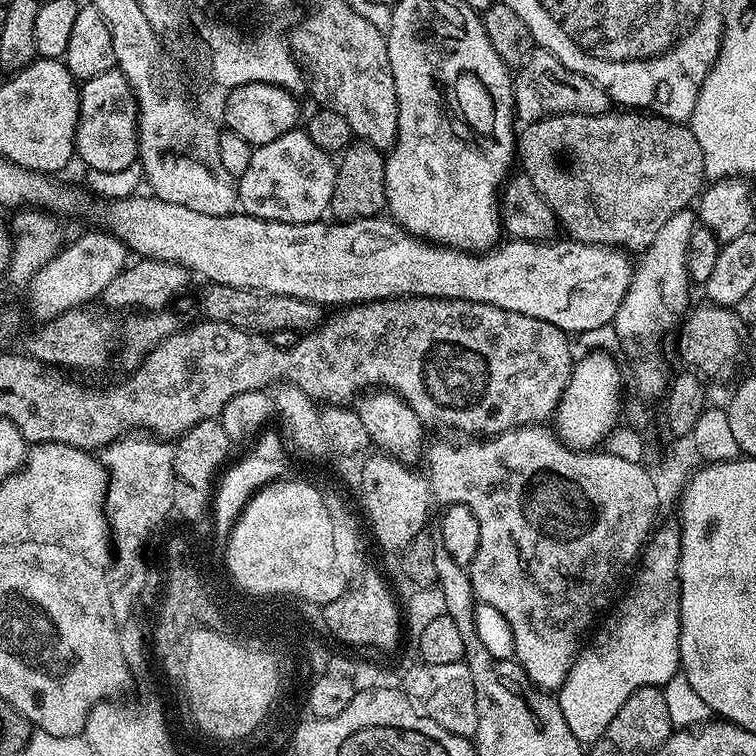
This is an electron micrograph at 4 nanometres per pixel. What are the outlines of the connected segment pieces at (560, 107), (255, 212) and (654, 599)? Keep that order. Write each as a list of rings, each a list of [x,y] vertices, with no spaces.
[[[543,50],[533,51],[523,68],[515,73],[512,93],[516,99],[515,119],[524,126],[543,120],[546,114],[601,116],[610,108],[608,94],[604,89],[590,78],[570,70],[570,66],[562,66],[554,54]]]
[[[293,130],[274,138],[274,142],[257,144],[250,154],[250,166],[238,178],[238,204],[243,215],[259,220],[273,220],[287,224],[314,224],[321,219],[323,212],[332,207],[334,186],[336,185],[337,161],[322,146],[310,142],[307,131]]]
[[[675,527],[659,532],[649,539],[639,557],[640,573],[632,589],[620,605],[611,609],[609,620],[599,625],[600,633],[591,637],[592,645],[581,647],[566,682],[558,690],[562,718],[566,718],[570,734],[585,746],[605,739],[614,714],[622,710],[626,698],[643,688],[660,688],[681,671],[680,533]]]

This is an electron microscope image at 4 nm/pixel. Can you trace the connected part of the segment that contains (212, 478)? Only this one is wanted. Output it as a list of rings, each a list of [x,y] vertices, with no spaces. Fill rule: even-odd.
[[[219,419],[198,422],[175,441],[172,461],[176,483],[179,486],[174,490],[172,502],[175,511],[181,512],[185,521],[201,519],[209,511],[214,500],[214,485],[217,483],[218,473],[229,459],[228,448],[230,442],[226,438],[226,430],[222,430]]]

